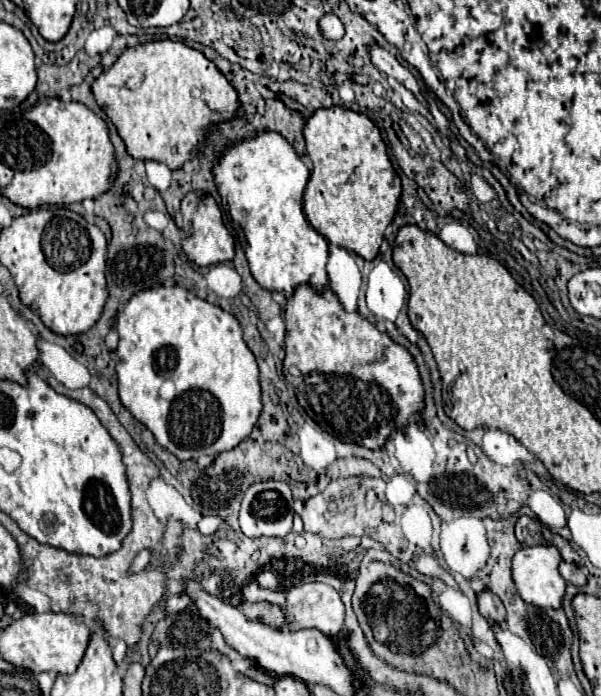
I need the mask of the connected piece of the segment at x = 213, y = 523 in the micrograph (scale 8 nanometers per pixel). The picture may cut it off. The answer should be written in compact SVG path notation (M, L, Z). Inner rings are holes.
M202 517L202 519L198 521L198 531L200 531L202 535L212 535L220 525L222 525L222 521L220 521L218 517Z

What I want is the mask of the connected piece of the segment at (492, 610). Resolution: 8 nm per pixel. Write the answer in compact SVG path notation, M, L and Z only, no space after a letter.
M484 591L478 593L478 607L482 617L490 623L490 625L498 625L506 619L506 609L502 605L502 601L498 599L498 595L494 595L492 591Z

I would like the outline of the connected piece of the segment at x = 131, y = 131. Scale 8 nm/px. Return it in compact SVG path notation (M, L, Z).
M170 39L126 49L112 67L102 71L92 91L116 125L128 153L140 161L164 163L172 171L202 151L206 131L212 125L232 121L240 111L238 91L218 67L198 49Z

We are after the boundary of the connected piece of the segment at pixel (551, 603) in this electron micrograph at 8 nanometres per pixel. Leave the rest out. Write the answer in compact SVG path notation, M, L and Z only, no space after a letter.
M538 545L538 547L522 547L514 559L512 559L512 577L518 589L518 595L534 605L534 607L542 607L542 609L560 609L562 607L562 599L566 593L566 581L562 579L562 575L558 573L558 565L560 565L562 557L558 553L556 547L550 545Z

